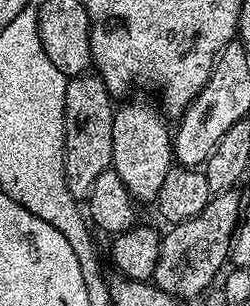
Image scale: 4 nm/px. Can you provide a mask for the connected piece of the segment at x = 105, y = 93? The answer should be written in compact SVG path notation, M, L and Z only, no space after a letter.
M87 71L67 80L64 107L66 108L64 179L75 201L82 203L89 198L92 183L96 183L96 179L104 175L106 169L111 168L112 119L116 105L108 87L97 72Z

